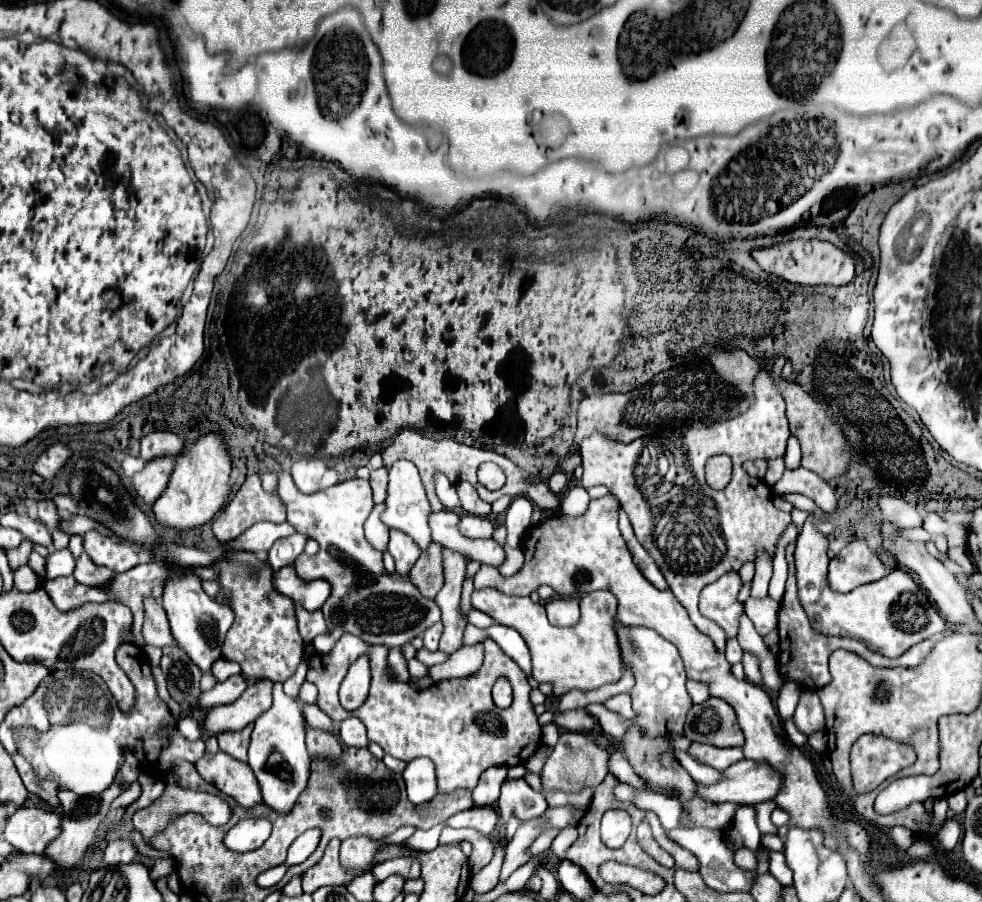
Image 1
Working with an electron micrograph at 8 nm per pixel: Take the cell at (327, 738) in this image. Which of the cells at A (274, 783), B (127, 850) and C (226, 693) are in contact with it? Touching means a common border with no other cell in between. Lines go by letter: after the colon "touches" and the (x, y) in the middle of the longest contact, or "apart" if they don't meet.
A: touches (305, 744)
B: apart
C: apart

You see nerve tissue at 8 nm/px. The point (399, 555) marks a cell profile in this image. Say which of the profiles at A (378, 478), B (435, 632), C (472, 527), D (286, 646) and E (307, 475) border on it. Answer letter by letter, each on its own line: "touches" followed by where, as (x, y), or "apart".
A: apart
B: apart
C: apart
D: apart
E: apart

